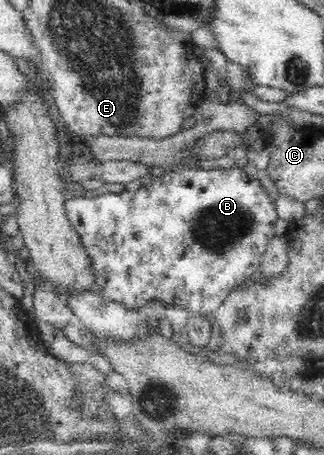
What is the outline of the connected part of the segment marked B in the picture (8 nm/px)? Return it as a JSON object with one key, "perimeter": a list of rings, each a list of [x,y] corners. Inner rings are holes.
{"perimeter":[[[176,167],[162,177],[153,177],[152,189],[140,187],[138,191],[100,192],[94,199],[68,199],[65,215],[91,257],[96,284],[106,298],[136,310],[144,310],[148,301],[159,299],[166,307],[180,307],[204,316],[212,315],[232,290],[258,272],[262,255],[276,237],[276,221],[280,219],[262,181],[252,179],[238,167]]]}

